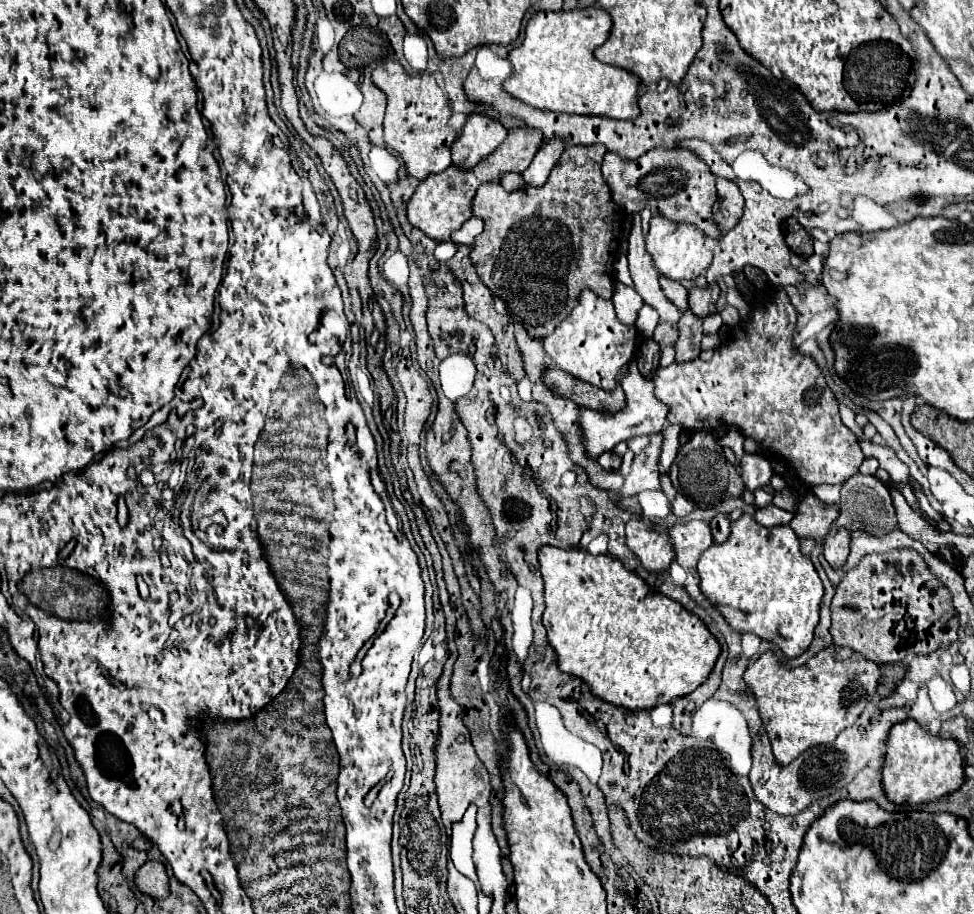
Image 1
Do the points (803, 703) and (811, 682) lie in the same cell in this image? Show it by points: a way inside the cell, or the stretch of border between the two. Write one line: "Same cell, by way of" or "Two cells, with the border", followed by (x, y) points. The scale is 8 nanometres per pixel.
Same cell, by way of (805, 692)

